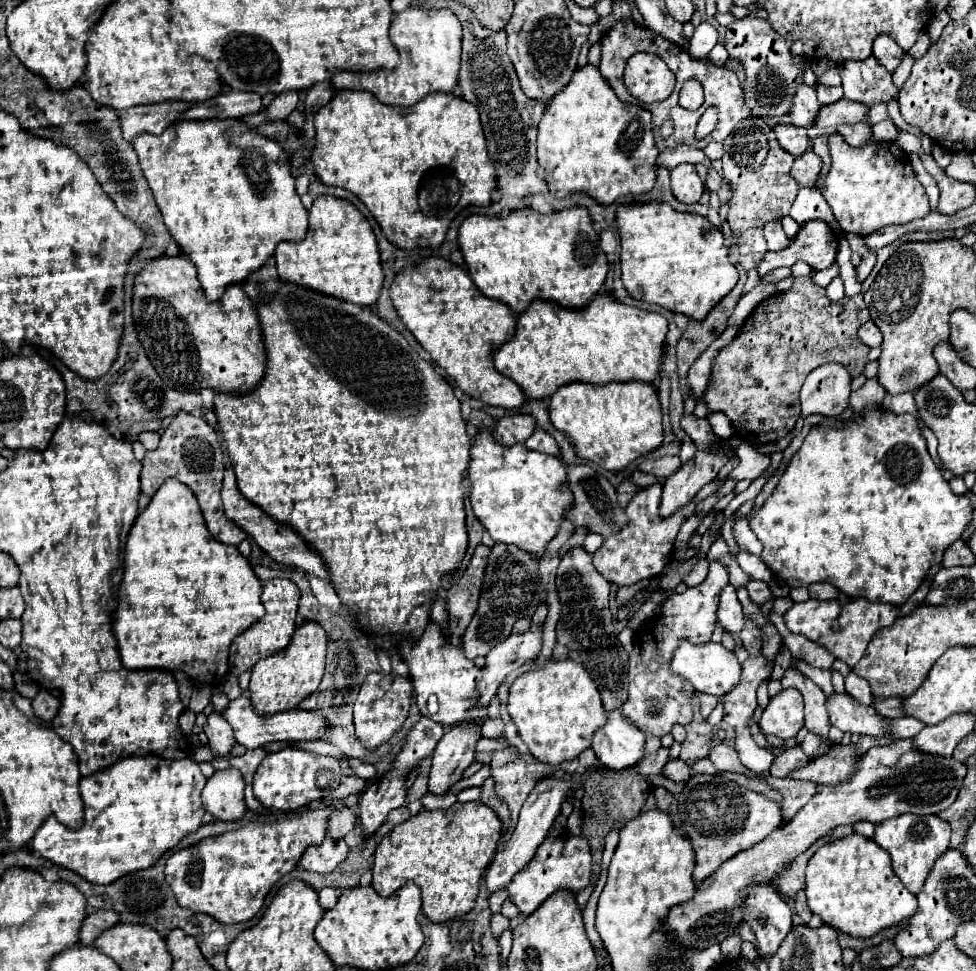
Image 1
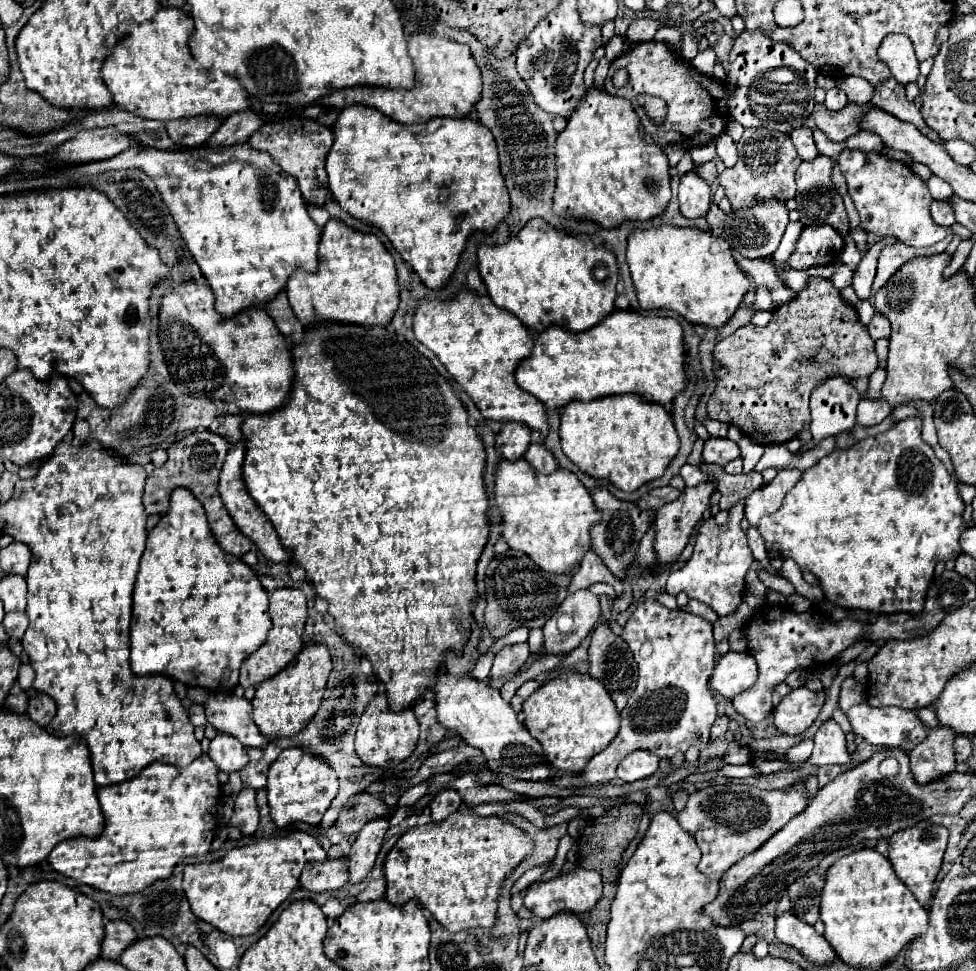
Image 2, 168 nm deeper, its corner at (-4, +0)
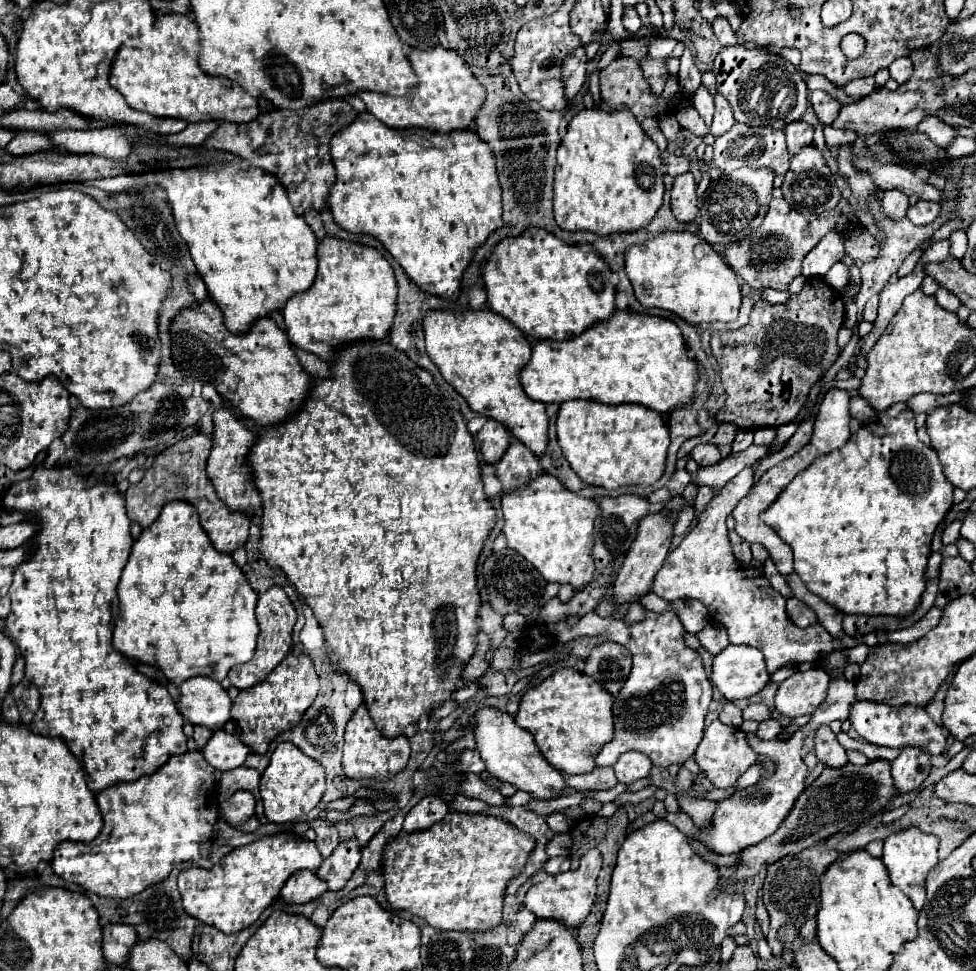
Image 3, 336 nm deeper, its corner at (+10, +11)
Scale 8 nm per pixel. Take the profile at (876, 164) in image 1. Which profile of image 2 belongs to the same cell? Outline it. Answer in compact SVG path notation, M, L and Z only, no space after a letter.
M844 149L838 157L838 165L848 183L848 195L860 215L860 227L878 237L894 235L906 245L928 247L952 235L952 227L940 227L932 221L930 203L932 195L924 179L920 179L910 165L888 159L884 153L862 153Z

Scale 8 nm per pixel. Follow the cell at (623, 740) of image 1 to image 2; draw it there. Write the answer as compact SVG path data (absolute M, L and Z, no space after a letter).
M648 749L632 751L622 759L622 763L616 769L616 777L622 781L638 781L644 777L650 777L658 771L658 755L654 755Z

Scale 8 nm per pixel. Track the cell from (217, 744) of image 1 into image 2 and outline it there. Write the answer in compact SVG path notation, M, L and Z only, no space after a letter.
M216 733L210 741L208 757L216 763L220 771L240 771L248 763L248 755L244 745L238 739L232 739L230 733Z

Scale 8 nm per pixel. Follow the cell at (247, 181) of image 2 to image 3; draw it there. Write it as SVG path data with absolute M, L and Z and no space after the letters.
M222 164L188 170L158 170L156 182L168 192L178 230L190 248L210 298L222 308L230 332L246 334L256 320L282 310L294 294L306 292L314 284L318 272L316 236L306 220L294 212L286 190L274 174L264 170L240 170L238 164Z

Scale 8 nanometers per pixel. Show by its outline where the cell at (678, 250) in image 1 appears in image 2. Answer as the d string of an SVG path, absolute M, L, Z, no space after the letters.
M698 227L634 229L628 237L626 261L642 309L670 309L686 321L706 327L724 325L750 285L730 253L730 243Z

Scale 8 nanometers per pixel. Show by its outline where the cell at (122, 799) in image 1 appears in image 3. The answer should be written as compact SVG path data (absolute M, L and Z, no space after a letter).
M186 752L182 756L172 756L158 772L142 776L142 780L118 784L106 788L106 792L96 794L98 808L104 818L104 828L96 840L90 844L62 842L52 860L52 870L74 884L80 884L84 890L94 892L104 898L126 900L140 894L152 884L164 882L172 868L180 862L192 860L198 868L212 868L210 848L214 836L214 824L218 820L218 800L216 800L216 778L214 768L204 760L202 752Z

